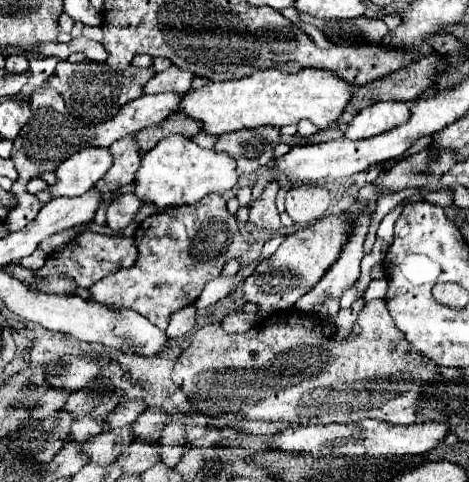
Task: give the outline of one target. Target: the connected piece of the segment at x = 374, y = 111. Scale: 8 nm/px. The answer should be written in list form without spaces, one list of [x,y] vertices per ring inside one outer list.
[[[377,102],[357,114],[357,118],[347,126],[345,136],[351,140],[379,136],[389,132],[401,124],[405,124],[411,116],[409,104],[405,102]]]

